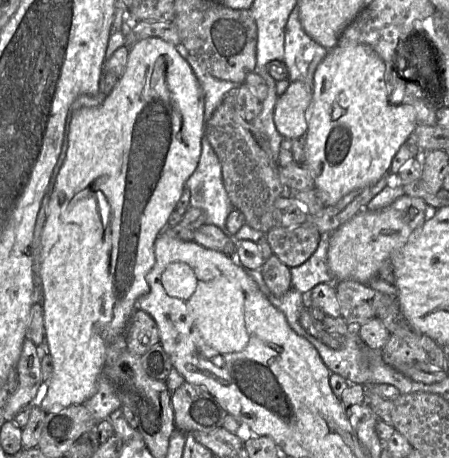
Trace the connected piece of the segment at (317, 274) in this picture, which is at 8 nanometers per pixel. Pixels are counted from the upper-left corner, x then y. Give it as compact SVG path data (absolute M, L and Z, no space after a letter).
M321 233L319 245L312 256L303 264L290 268L292 286L302 294L311 291L320 283L335 284L336 280L327 264L327 253L333 233Z

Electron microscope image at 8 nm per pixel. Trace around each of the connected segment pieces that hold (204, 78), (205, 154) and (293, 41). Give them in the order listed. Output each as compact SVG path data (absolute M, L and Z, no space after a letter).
M182 42L179 43L176 48L181 56L186 59L191 66L203 90L205 99L204 121L206 125L207 121L213 116L216 108L223 103L225 95L230 90L238 88L240 84L220 80L212 76L194 57L189 54Z
M205 135L202 138L202 151L199 164L195 172L187 180L186 187L190 190L190 206L200 208L206 213L205 223L216 225L226 234L230 234L226 229L226 221L230 212L235 208L223 183L220 160Z
M298 5L290 13L286 31L285 31L285 59L289 71L289 79L291 82L302 81L313 90L314 86L314 74L320 64L320 62L325 58L329 50L327 50L322 45L315 42L303 29Z

